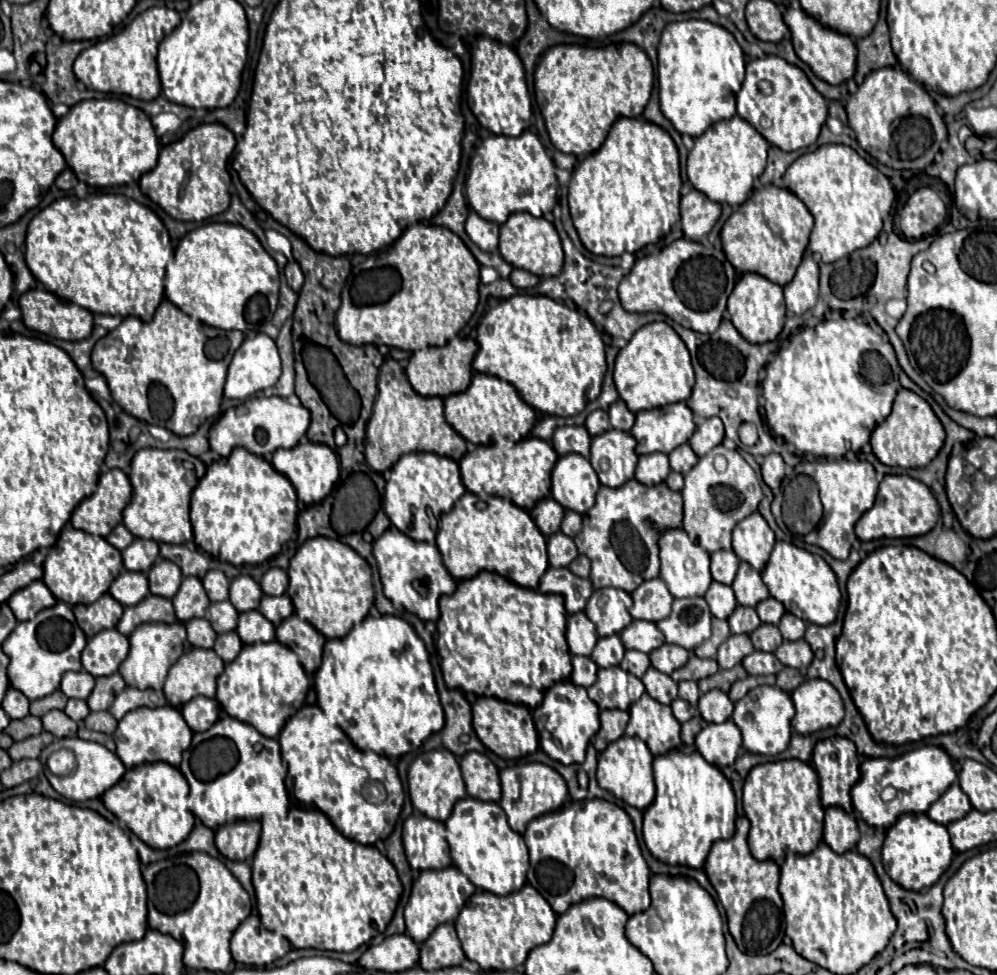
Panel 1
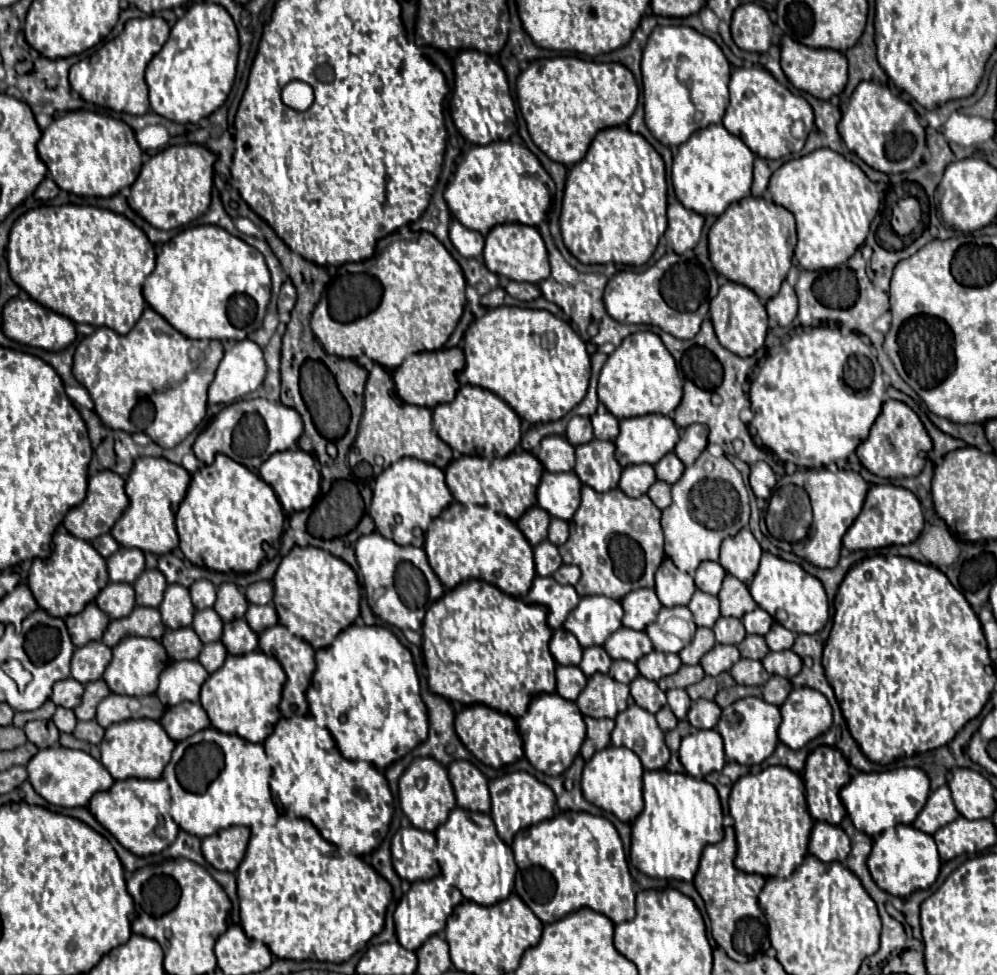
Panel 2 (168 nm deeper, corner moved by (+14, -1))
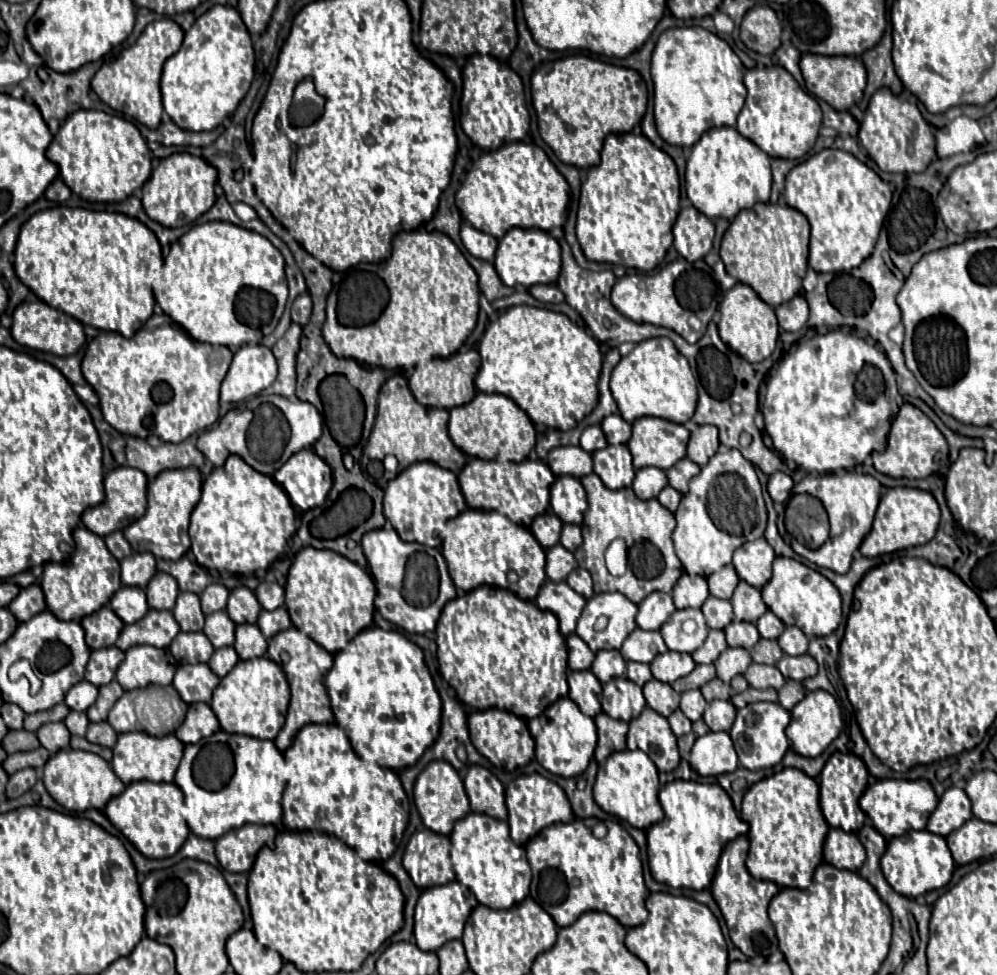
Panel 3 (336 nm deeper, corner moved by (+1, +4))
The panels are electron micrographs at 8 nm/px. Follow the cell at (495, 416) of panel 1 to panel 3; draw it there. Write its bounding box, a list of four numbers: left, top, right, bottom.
[449,393,535,463]

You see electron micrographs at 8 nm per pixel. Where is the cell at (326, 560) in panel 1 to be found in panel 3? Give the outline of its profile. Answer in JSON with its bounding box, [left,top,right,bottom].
[285,547,375,653]

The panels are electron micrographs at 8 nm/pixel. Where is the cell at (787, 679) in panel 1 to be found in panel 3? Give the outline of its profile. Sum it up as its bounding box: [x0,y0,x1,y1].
[779,681,805,711]

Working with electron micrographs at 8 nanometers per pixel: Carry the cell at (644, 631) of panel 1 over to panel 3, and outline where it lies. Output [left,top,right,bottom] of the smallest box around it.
[621,629,667,663]

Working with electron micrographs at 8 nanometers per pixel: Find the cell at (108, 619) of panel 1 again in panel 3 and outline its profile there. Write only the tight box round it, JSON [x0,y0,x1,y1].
[81,605,123,649]

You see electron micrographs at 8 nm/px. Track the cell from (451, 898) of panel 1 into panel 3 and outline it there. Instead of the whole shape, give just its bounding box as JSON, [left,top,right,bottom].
[415,881,479,951]

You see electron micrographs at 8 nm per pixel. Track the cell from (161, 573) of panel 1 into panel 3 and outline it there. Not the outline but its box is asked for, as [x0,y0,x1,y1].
[145,573,179,611]

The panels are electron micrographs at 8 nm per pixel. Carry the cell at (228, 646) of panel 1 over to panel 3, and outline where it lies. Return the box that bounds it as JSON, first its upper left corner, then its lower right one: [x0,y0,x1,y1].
[209,647,239,677]

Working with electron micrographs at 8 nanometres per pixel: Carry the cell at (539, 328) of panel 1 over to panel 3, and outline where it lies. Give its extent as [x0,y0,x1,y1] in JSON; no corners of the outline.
[475,305,601,431]

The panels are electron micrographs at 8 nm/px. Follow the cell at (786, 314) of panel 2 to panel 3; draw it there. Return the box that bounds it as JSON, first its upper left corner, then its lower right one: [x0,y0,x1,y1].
[775,295,809,331]

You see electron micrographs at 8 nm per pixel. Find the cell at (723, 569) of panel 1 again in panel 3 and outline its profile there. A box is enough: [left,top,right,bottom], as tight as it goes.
[707,567,739,599]

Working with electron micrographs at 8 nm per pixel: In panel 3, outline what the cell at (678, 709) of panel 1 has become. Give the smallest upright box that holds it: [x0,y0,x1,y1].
[669,711,691,737]

